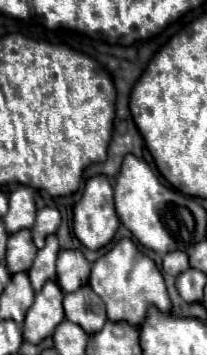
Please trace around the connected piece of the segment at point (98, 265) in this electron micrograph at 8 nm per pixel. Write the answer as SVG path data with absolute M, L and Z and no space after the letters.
M130 238L120 240L110 252L100 256L92 264L89 285L104 300L108 320L116 320L116 322L124 320L132 326L140 326L150 306L160 308L160 312L164 314L168 314L172 308L160 270L156 268L154 260L142 254Z

